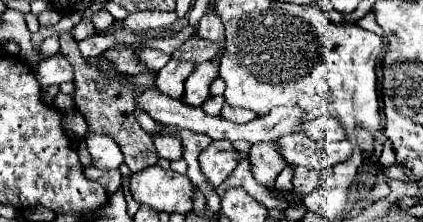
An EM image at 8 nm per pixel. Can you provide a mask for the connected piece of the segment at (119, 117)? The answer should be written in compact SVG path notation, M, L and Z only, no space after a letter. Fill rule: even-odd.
M63 34L61 36L61 50L63 54L67 56L67 60L73 64L75 68L75 78L73 78L73 84L75 84L75 92L73 92L73 104L75 108L79 110L79 114L83 114L85 122L87 122L87 130L93 132L93 134L105 134L109 138L113 138L123 156L125 156L125 164L129 166L129 170L135 174L143 168L149 168L149 166L155 166L159 156L157 156L157 150L153 146L153 136L147 134L135 120L133 116L133 110L135 110L135 94L143 92L145 88L151 88L155 84L155 74L151 72L143 72L143 74L137 74L137 76L127 76L127 74L115 74L115 78L109 78L107 74L103 74L101 70L93 68L93 66L87 66L83 62L83 56L77 48L77 44L73 42L71 34ZM123 78L129 78L131 86L125 86L121 80Z

